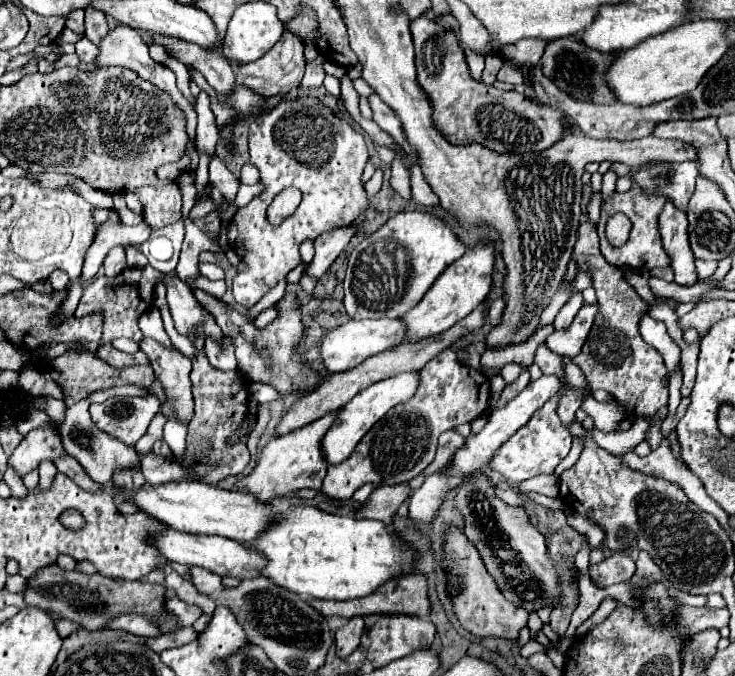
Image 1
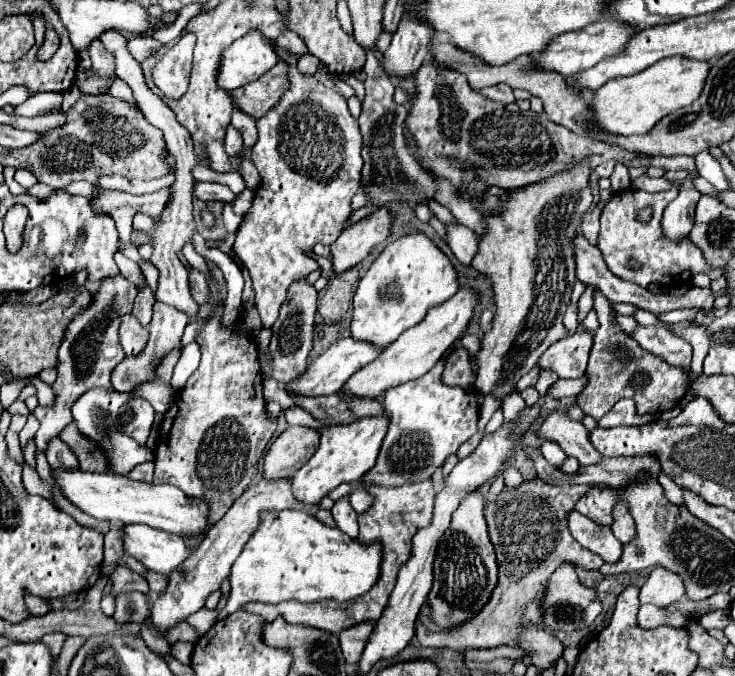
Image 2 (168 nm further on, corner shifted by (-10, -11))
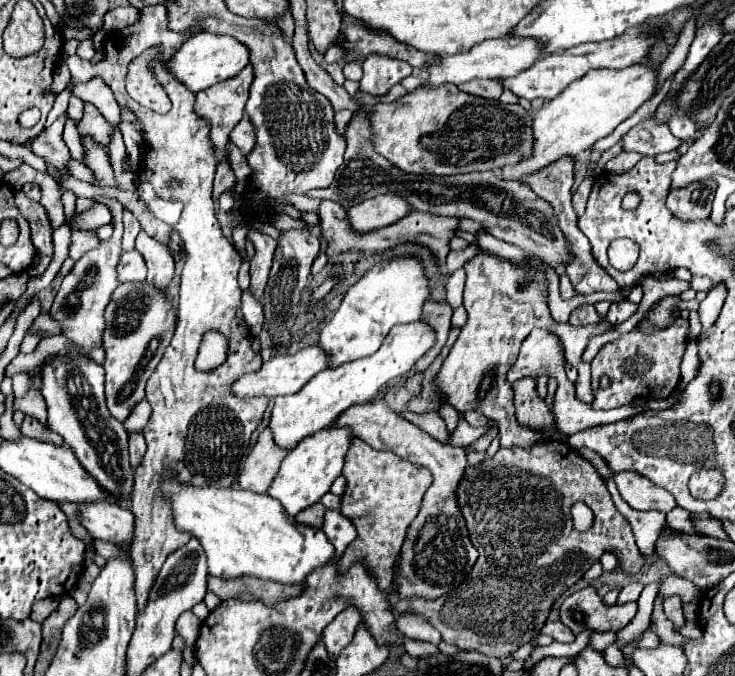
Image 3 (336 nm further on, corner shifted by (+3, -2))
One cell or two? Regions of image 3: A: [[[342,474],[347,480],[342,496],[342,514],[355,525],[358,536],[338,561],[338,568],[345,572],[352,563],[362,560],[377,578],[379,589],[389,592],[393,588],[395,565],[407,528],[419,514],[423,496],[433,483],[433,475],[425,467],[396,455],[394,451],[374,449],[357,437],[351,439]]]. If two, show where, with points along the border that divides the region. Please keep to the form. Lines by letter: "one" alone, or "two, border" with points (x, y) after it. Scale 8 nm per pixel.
A: one

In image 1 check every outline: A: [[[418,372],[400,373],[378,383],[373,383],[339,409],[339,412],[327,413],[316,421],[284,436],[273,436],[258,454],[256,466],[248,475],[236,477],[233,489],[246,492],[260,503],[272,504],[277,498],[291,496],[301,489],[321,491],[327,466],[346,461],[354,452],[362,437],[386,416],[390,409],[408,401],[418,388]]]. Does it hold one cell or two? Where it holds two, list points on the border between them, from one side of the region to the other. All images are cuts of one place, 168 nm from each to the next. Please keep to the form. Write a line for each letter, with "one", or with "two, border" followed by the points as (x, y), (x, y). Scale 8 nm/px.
A: two, border (338, 412), (321, 438), (321, 452), (323, 460), (327, 465)

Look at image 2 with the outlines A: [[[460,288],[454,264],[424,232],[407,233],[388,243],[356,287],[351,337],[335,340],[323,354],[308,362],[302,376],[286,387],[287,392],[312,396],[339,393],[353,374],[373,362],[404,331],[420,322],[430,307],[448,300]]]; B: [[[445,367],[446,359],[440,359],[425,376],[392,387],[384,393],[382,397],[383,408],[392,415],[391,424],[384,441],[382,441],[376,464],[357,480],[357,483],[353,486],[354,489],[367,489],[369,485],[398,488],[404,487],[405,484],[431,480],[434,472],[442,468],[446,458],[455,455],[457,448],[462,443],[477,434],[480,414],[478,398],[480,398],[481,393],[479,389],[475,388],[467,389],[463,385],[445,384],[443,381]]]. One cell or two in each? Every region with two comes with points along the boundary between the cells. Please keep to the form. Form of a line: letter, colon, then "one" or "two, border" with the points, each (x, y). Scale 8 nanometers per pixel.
A: two, border (350, 337), (366, 339), (384, 348)
B: one

